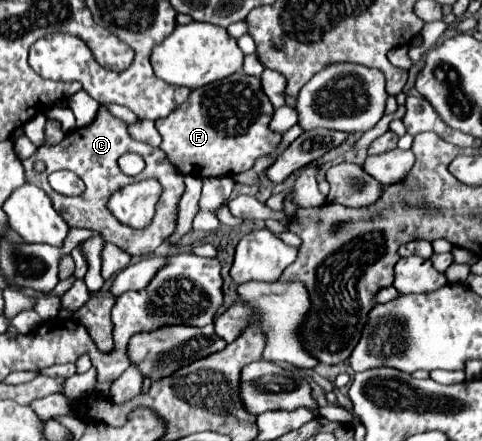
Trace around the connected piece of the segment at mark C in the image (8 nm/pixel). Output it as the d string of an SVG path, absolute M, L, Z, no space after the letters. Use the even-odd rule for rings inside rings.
M99 106L93 124L73 130L73 134L67 134L61 144L57 144L57 146L39 146L31 158L23 160L23 168L25 168L27 182L43 188L49 194L49 198L53 200L53 208L63 216L63 220L69 226L97 230L97 232L101 232L105 242L117 244L119 248L123 248L131 256L155 252L155 248L165 238L169 238L173 234L173 230L175 230L177 212L179 212L179 200L181 200L183 190L185 190L185 182L183 182L185 176L167 160L167 156L165 156L165 152L161 148L153 148L149 144L133 140L129 136L129 132L127 132L127 124L123 120L115 118L105 106ZM127 152L135 152L145 160L145 168L143 168L141 174L127 176L127 174L121 172L117 160ZM37 160L45 162L45 166L47 166L45 172L41 172L41 174L37 174L33 170L33 164ZM55 170L71 170L71 172L75 172L85 182L85 186L87 186L85 192L81 196L77 196L77 198L57 194L47 182L47 176L51 172L55 172ZM149 178L155 178L163 186L163 192L161 192L161 198L159 198L159 202L155 206L155 218L151 220L151 224L147 228L135 232L133 228L121 224L115 216L111 216L111 212L107 208L107 202L109 202L111 194L121 190L123 186L133 184L133 182L141 182L141 180L149 180Z

